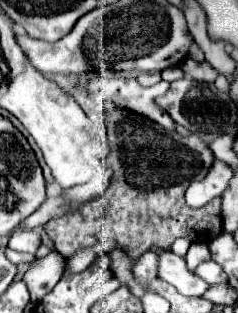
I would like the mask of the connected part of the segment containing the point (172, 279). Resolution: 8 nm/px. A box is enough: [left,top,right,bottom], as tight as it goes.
[159,250,209,296]

